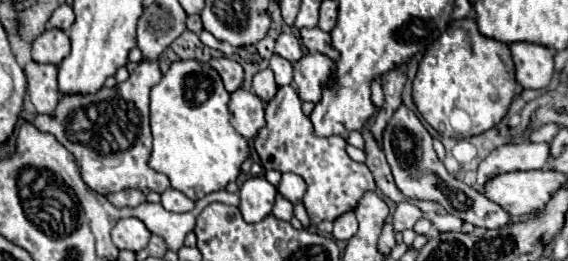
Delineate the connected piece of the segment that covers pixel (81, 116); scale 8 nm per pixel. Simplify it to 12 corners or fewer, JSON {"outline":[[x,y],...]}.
{"outline":[[142,59],[124,83],[62,95],[34,127],[76,159],[100,193],[170,187],[148,165],[148,93]]}

